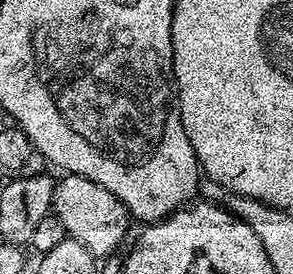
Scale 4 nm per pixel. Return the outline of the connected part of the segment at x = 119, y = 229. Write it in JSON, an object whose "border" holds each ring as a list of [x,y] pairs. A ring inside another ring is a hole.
{"border":[[[68,173],[62,174],[53,184],[53,209],[62,222],[66,236],[77,239],[94,257],[109,257],[125,239],[129,231],[131,216],[128,209],[111,193],[111,189],[103,189],[103,185],[95,185],[87,177],[79,177]]]}

